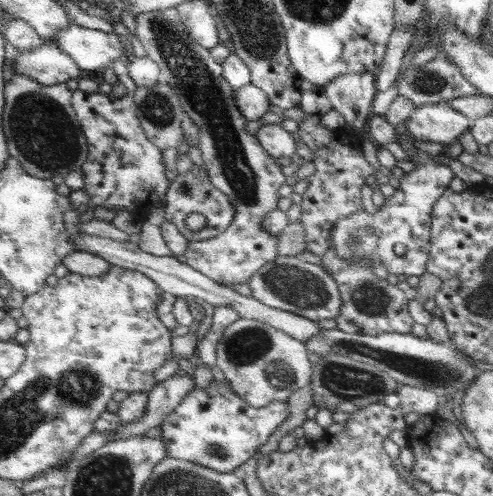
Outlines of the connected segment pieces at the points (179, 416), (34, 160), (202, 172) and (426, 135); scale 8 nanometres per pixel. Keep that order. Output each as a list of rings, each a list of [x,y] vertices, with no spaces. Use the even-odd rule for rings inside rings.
[[[212,380],[208,387],[196,387],[184,397],[182,404],[178,405],[178,408],[163,424],[162,437],[167,440],[167,446],[169,446],[167,456],[180,460],[191,460],[215,469],[216,472],[236,472],[238,466],[250,460],[260,446],[268,442],[272,432],[288,418],[288,414],[290,414],[290,409],[288,409],[287,402],[274,401],[262,408],[256,408],[248,404],[243,397],[239,397],[225,383]]]
[[[15,73],[7,84],[7,112],[5,113],[5,126],[11,153],[28,169],[32,176],[42,179],[67,177],[70,172],[82,170],[90,156],[90,145],[86,133],[82,128],[80,118],[73,106],[74,91],[67,84],[53,86],[42,83]]]
[[[195,165],[187,174],[180,174],[172,183],[167,199],[167,220],[178,225],[178,228],[188,237],[190,242],[213,240],[222,235],[235,219],[235,205],[231,199],[211,184],[211,176],[204,165]],[[199,212],[206,219],[202,230],[194,232],[188,228],[188,217]]]
[[[446,103],[426,104],[414,108],[412,116],[405,121],[406,134],[422,142],[439,142],[448,145],[457,142],[462,134],[470,130],[471,121]]]

